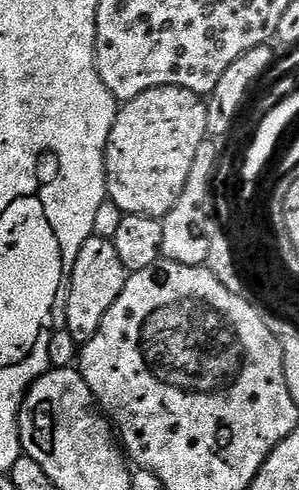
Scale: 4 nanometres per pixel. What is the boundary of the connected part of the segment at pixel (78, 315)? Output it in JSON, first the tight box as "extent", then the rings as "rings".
{"extent":[64,237,128,345],"rings":[[[92,237],[84,241],[72,269],[68,273],[68,286],[64,291],[64,330],[72,333],[72,341],[80,345],[92,341],[96,337],[96,329],[100,329],[100,321],[104,321],[104,313],[112,309],[116,297],[124,289],[128,272],[124,261],[116,254],[116,245],[112,239]]]}

